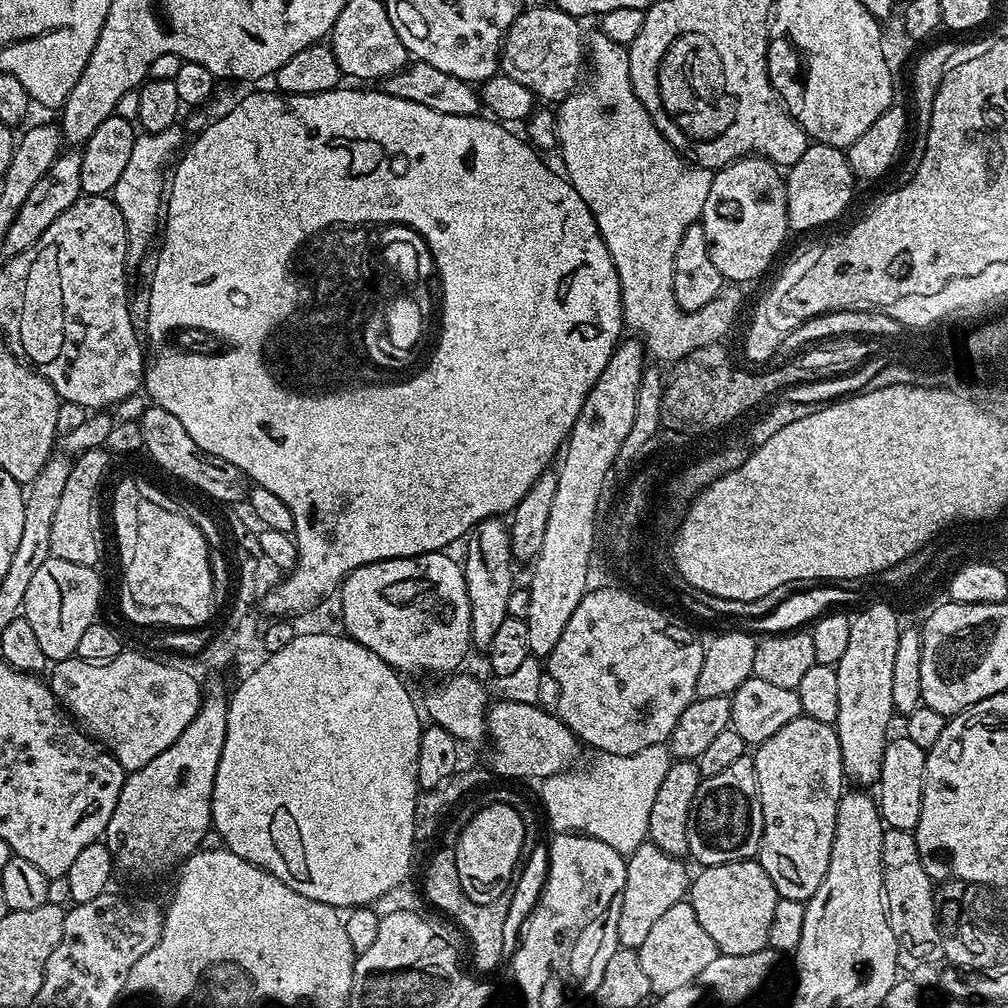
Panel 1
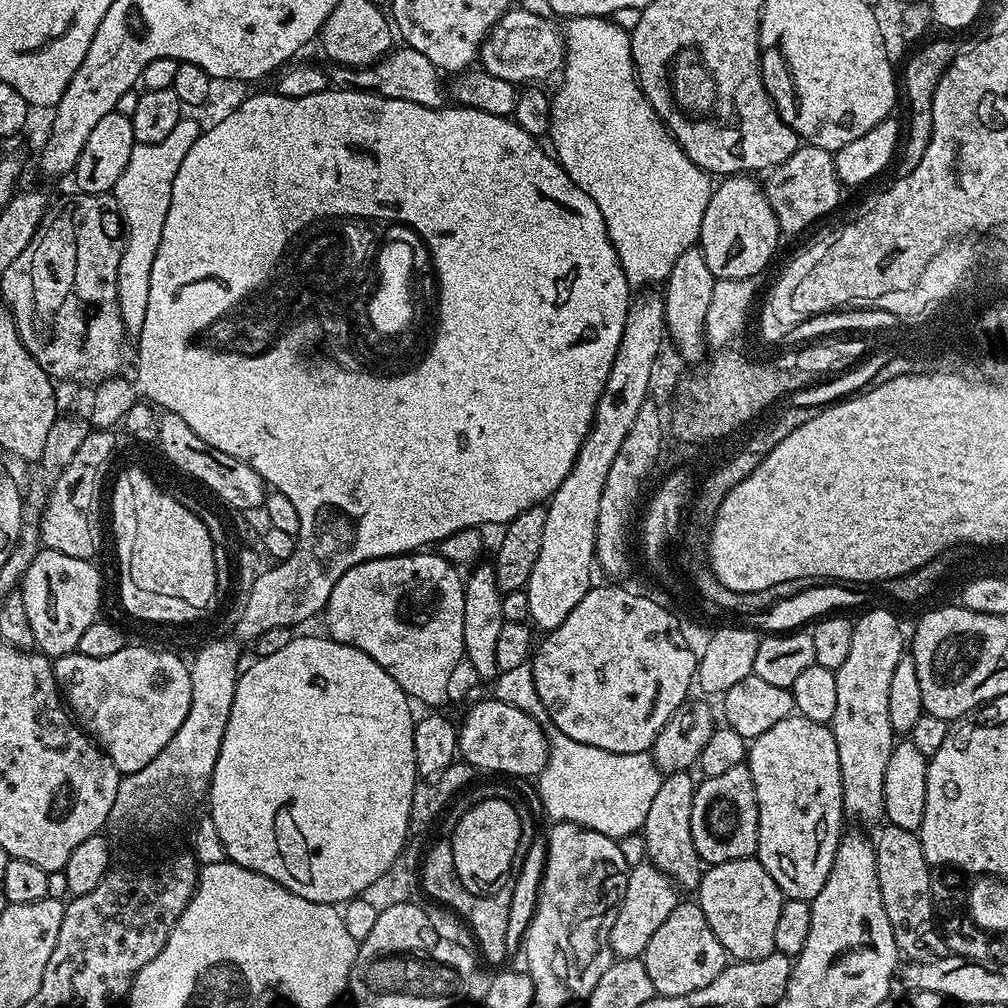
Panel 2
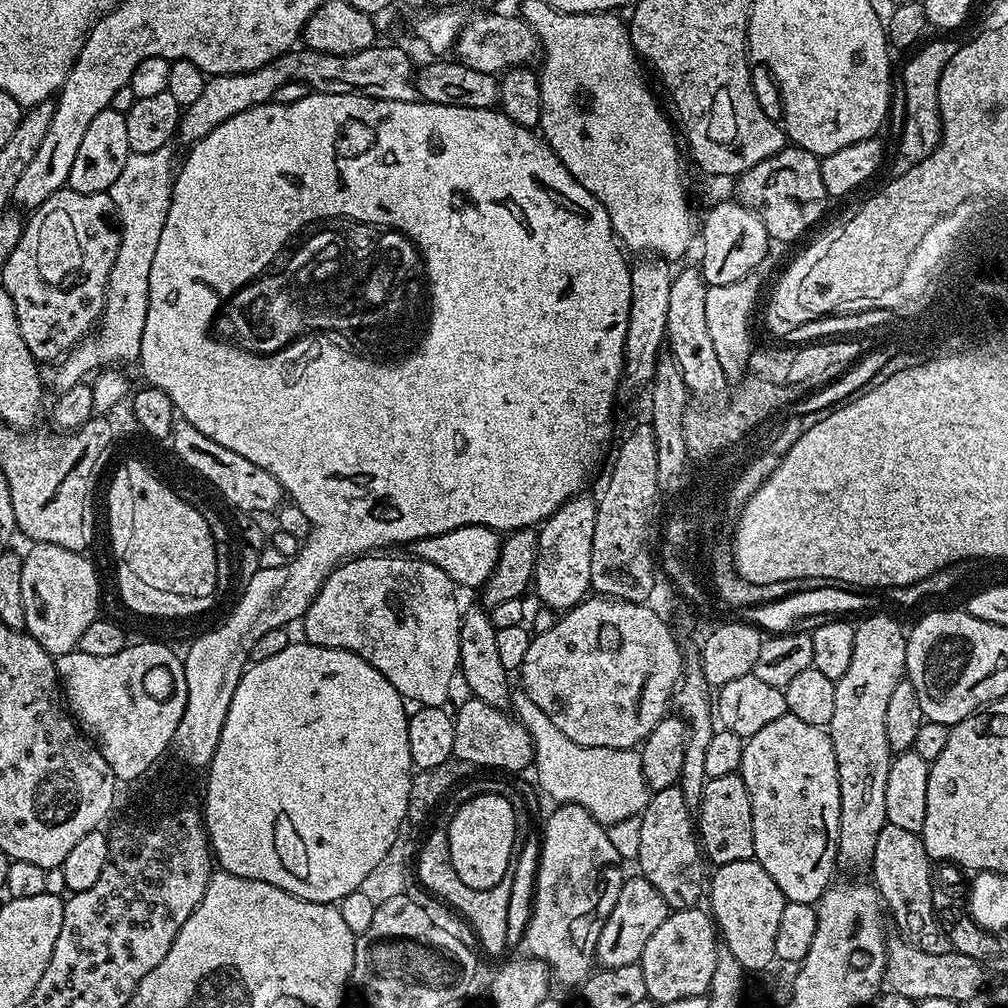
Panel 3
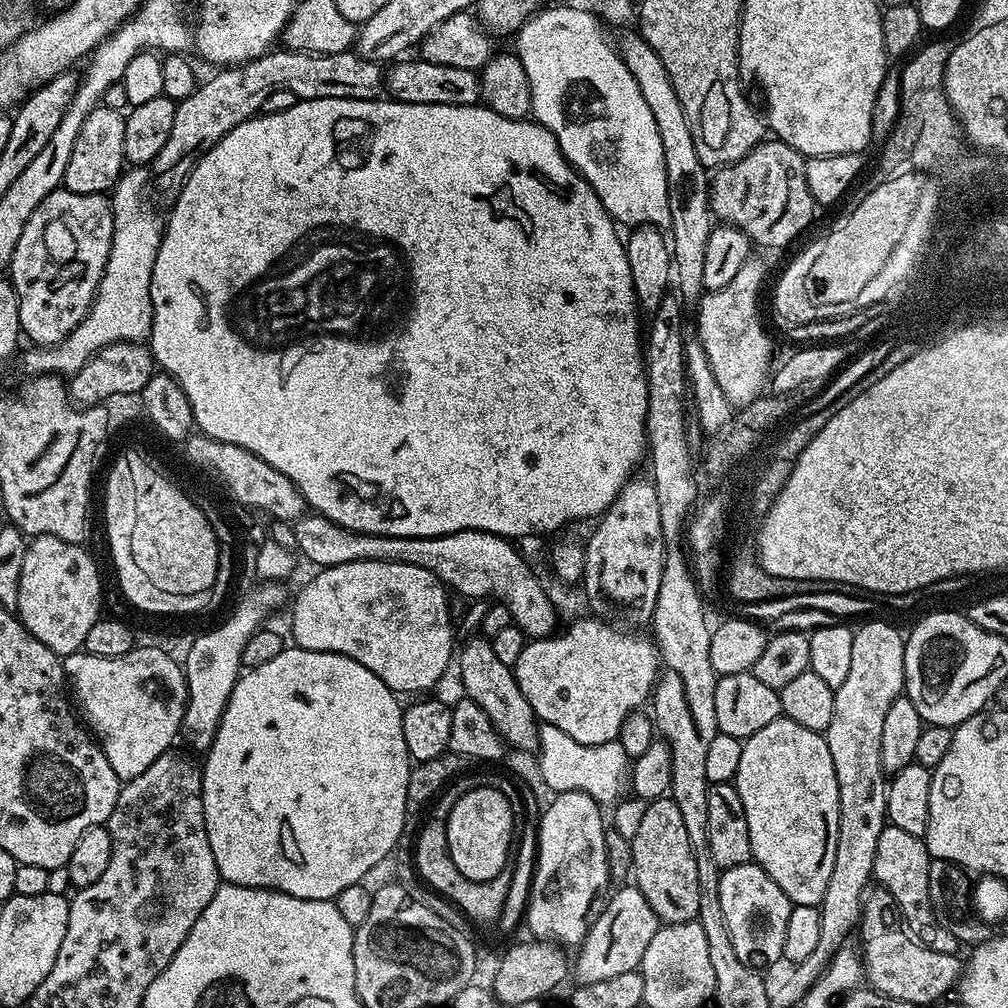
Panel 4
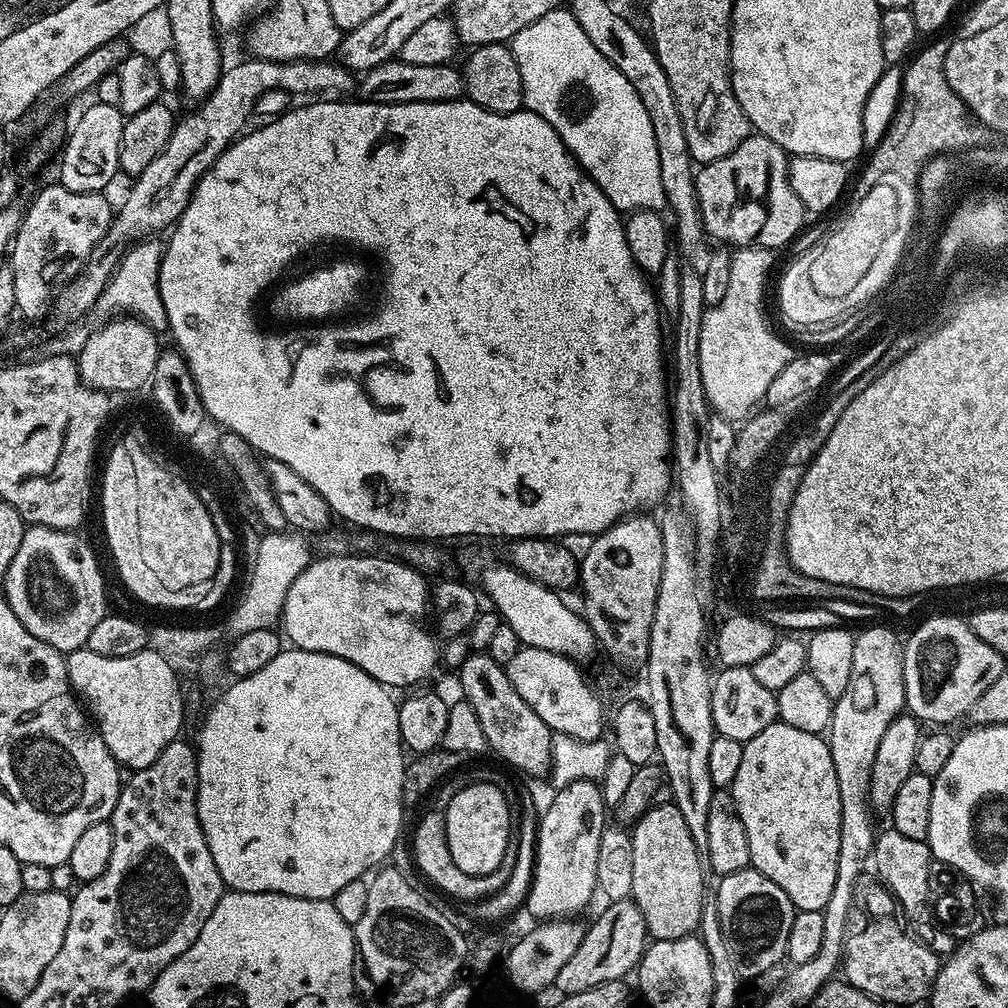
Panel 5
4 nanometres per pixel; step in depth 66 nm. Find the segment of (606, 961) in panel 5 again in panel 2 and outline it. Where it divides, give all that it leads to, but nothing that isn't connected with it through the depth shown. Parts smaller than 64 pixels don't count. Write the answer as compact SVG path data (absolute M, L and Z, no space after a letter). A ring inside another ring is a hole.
M643 862L631 869L626 882L624 896L618 901L618 907L610 920L610 927L606 932L606 944L611 955L616 958L643 957L650 938L654 938L654 930L670 918L678 903L677 889L672 880L649 862ZM616 916L616 917L615 917ZM612 924L612 928L611 928Z

